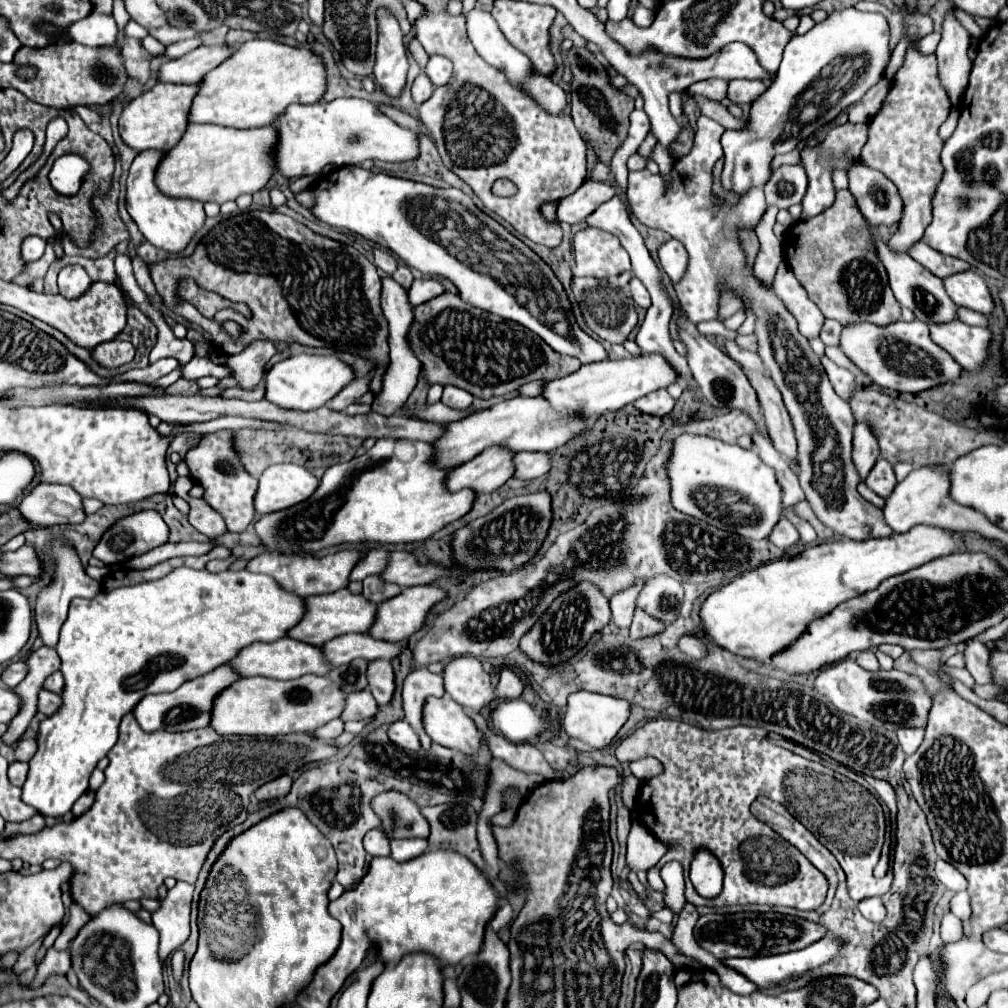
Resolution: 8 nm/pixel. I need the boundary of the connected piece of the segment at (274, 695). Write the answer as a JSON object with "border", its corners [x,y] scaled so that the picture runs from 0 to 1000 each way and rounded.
{"border":[[[305,669],[295,675],[267,675],[267,673],[239,673],[217,687],[211,694],[207,720],[219,728],[263,728],[277,730],[289,726],[311,726],[313,722],[336,712],[342,698],[342,688],[324,671]]]}

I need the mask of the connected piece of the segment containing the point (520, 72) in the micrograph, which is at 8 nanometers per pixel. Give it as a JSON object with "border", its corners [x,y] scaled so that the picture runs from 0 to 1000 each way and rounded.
{"border":[[[469,8],[463,16],[463,32],[465,32],[465,40],[469,42],[471,50],[477,54],[477,58],[491,65],[493,69],[501,71],[503,79],[511,85],[511,87],[517,87],[517,91],[521,91],[523,95],[527,95],[531,101],[535,101],[535,105],[545,113],[545,115],[557,115],[561,113],[561,107],[563,107],[563,91],[547,79],[547,75],[541,75],[537,71],[533,71],[529,65],[527,65],[527,60],[513,48],[509,48],[505,44],[505,40],[501,40],[499,32],[495,30],[493,22],[489,20],[489,16],[485,14],[485,10],[479,10],[479,8]]]}

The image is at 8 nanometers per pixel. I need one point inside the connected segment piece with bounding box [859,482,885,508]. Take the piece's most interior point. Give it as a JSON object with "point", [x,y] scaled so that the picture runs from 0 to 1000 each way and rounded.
{"point":[863,492]}

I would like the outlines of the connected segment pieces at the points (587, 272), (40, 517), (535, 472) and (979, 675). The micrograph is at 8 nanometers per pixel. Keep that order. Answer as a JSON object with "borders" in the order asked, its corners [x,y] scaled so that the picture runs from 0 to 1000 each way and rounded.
{"borders":[[[[580,226],[570,232],[568,256],[568,274],[606,276],[626,268],[624,252],[614,242],[612,234],[594,226]]],[[[37,480],[17,502],[23,516],[33,522],[78,520],[84,514],[80,492],[61,480]]],[[[513,448],[509,452],[511,470],[513,476],[529,476],[545,468],[545,450],[543,448]]],[[[961,635],[957,643],[957,661],[967,673],[969,679],[983,679],[985,677],[985,661],[983,661],[983,647],[971,635]]]]}

